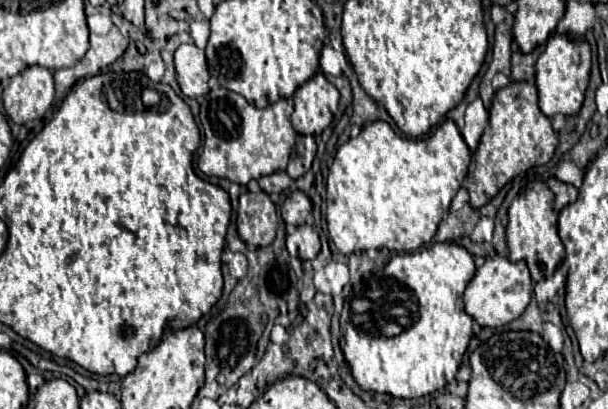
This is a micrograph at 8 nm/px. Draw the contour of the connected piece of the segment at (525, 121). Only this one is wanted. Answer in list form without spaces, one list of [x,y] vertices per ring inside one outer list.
[[[520,81],[496,91],[490,107],[490,123],[484,129],[480,145],[472,157],[474,182],[468,189],[470,205],[474,209],[484,207],[516,175],[528,171],[536,163],[538,165],[548,163],[550,157],[554,155],[556,145],[558,135],[554,133],[550,119],[540,113],[538,93],[534,85]]]

